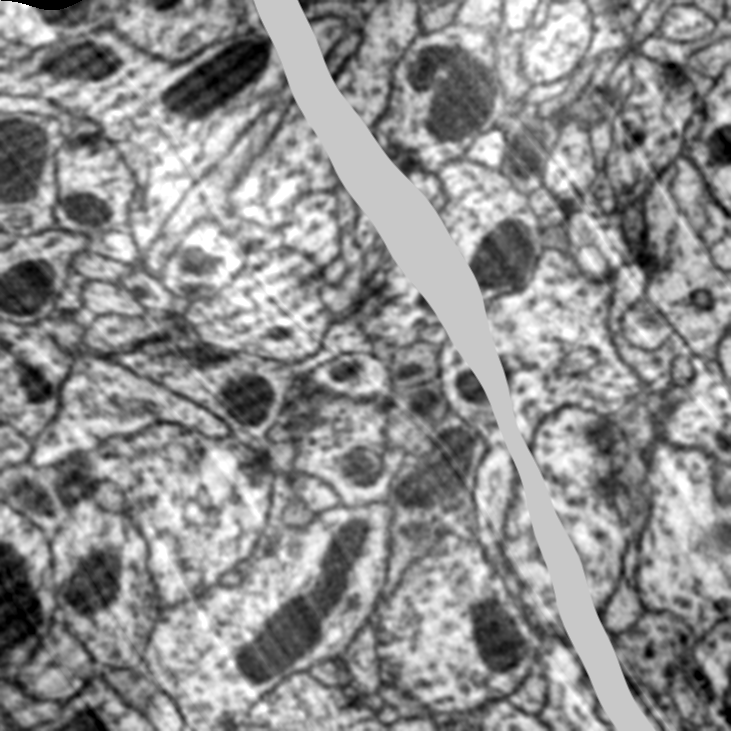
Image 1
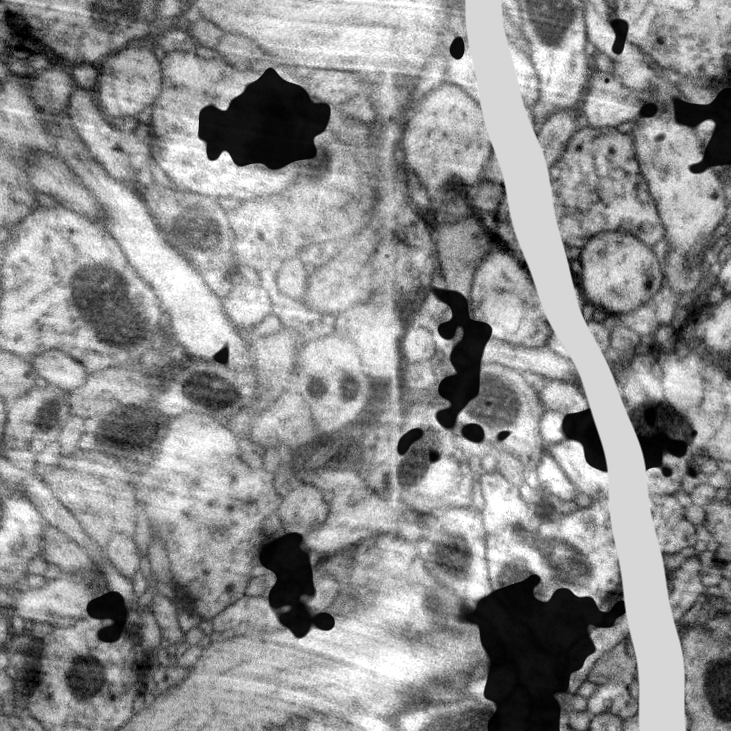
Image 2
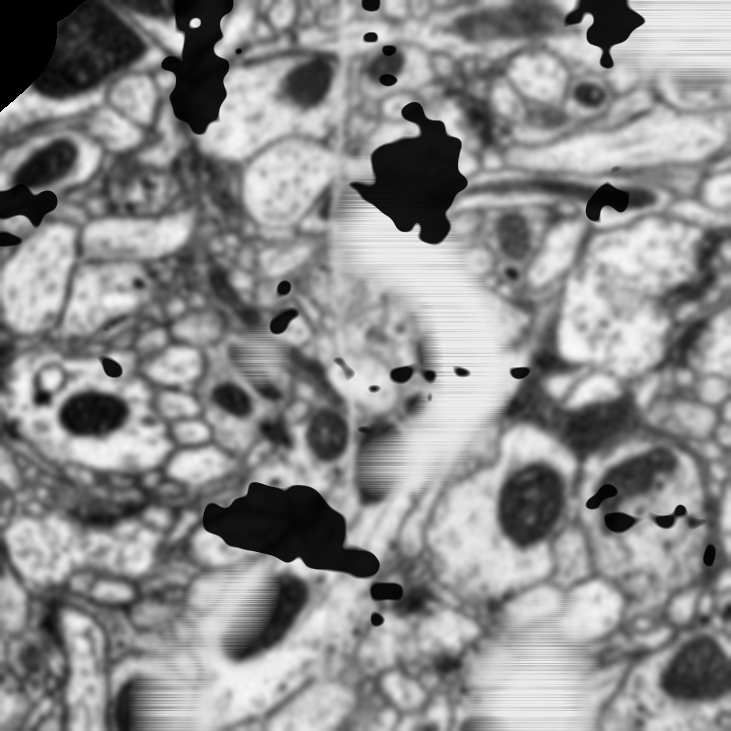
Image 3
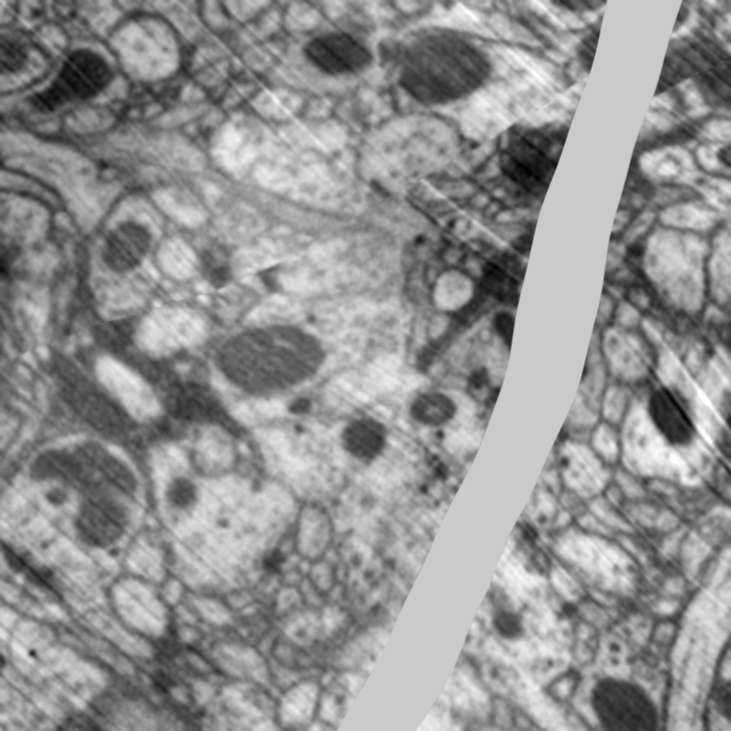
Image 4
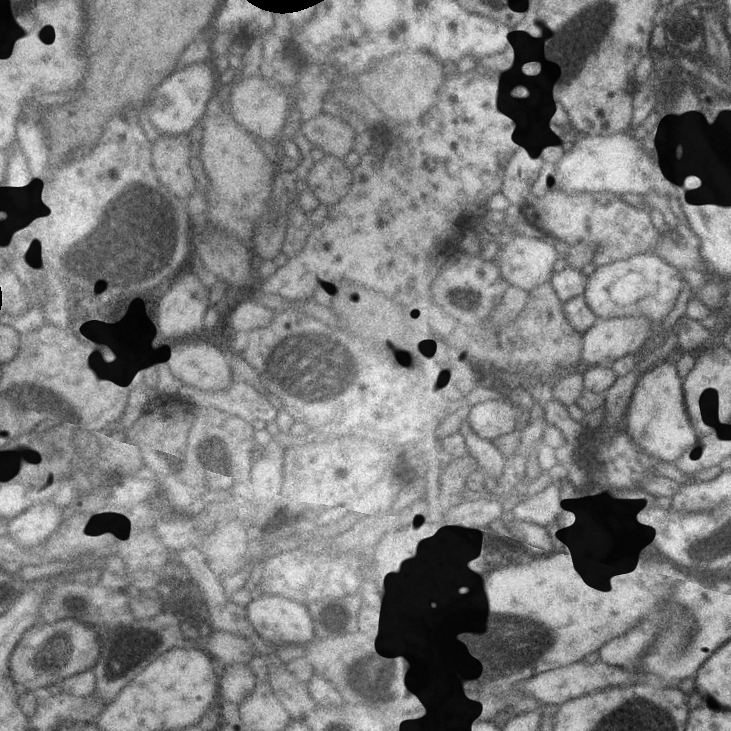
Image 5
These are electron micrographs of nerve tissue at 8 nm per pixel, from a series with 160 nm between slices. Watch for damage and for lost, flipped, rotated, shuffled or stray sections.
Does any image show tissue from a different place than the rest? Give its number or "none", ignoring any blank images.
1

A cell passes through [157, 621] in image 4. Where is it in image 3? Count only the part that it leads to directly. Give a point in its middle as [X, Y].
[595, 609]

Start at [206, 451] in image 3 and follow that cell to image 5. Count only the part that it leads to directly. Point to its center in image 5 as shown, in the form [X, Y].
[528, 262]

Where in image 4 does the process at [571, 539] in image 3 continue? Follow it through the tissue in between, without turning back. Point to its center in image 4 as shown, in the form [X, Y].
[145, 556]

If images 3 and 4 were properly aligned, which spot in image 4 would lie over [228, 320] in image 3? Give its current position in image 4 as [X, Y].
[502, 271]

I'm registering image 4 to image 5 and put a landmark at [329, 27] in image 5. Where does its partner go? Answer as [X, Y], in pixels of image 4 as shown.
[317, 700]

